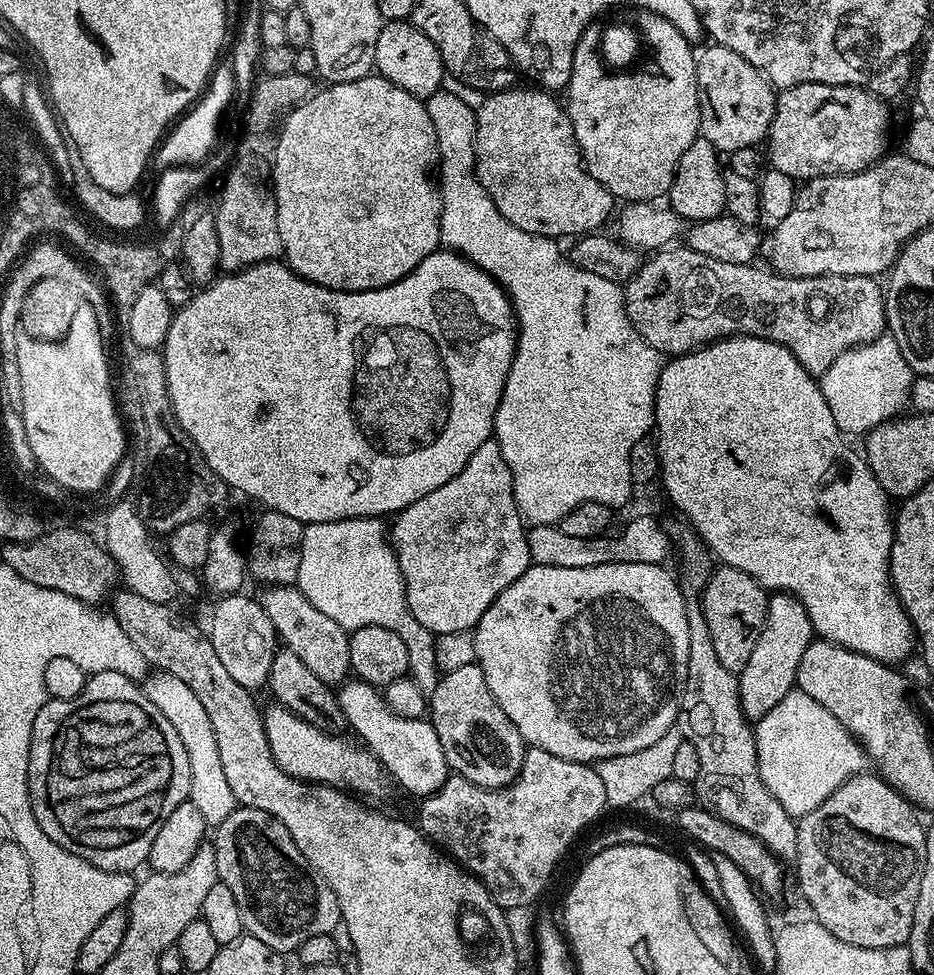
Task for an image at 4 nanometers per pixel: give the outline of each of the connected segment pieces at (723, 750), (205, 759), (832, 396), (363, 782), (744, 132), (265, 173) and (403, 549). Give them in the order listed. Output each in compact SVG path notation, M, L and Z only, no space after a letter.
M689 606L686 622L690 626L690 658L675 727L698 750L700 769L694 785L695 799L718 818L730 822L730 826L738 826L738 830L759 840L781 861L795 861L797 821L766 790L758 774L756 733L744 719L737 673L718 662L703 607Z
M153 671L142 684L146 698L166 714L166 722L178 730L178 738L182 738L182 746L186 746L186 754L190 758L190 790L188 799L198 806L205 825L218 826L238 807L230 785L226 783L226 773L222 771L222 758L218 758L218 742L214 742L214 729L210 726L210 718L206 718L206 710L202 710L202 702L182 678L174 678L169 672Z
M885 334L869 344L859 344L857 348L838 354L818 383L841 433L863 437L869 429L905 411L912 395L913 379L912 367L902 358L898 342Z
M275 702L269 705L262 712L266 738L270 742L274 762L278 762L286 775L310 784L329 784L331 788L339 788L369 801L380 800L387 794L390 777L377 753L368 751L359 743L343 740L343 735L327 731L311 719L308 721L304 716L294 715L289 708Z
M718 43L708 47L712 48L706 49L704 53L701 51L696 57L696 85L700 91L700 136L709 140L721 154L759 145L767 137L768 127L772 125L777 93L764 75L750 66L746 58L734 54L734 50L726 50Z
M241 155L227 169L224 189L220 192L220 205L215 205L218 226L218 250L220 268L235 274L249 264L261 264L275 260L284 251L284 243L278 234L276 195L272 193L272 169L269 161L260 156Z
M494 438L482 442L470 462L446 486L430 490L426 498L418 498L418 502L395 513L393 520L396 521L390 524L390 543L402 570L408 605L414 618L433 634L471 633L498 594L510 582L522 578L533 565L526 524L512 493L510 466L506 466L506 458L502 458L502 450Z

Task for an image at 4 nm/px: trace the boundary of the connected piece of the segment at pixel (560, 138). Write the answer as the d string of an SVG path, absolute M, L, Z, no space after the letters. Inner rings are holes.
M513 86L485 95L482 106L476 109L476 176L482 182L486 194L498 206L500 213L518 230L526 230L535 236L572 236L579 238L595 233L608 220L614 197L602 186L602 182L588 173L584 157L574 134L565 105L555 100L553 93L536 86Z

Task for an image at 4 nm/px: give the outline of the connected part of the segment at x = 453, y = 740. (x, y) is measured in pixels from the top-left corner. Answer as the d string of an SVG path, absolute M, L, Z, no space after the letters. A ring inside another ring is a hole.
M479 664L461 666L458 670L441 675L438 686L430 697L430 719L438 734L438 742L442 742L449 769L455 775L464 776L483 788L506 788L514 783L516 775L522 770L526 745L522 734L518 734L518 726L514 726L510 718L506 718L506 710L502 710L494 694L490 694L490 686L486 686L484 671Z

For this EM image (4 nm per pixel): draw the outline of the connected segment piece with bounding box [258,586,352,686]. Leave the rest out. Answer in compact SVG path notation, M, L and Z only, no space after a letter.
M268 586L264 593L258 596L261 606L270 614L276 627L277 637L283 647L294 650L324 684L339 686L349 679L352 667L350 666L349 633L334 618L326 618L318 606L314 606L300 593L296 586Z

